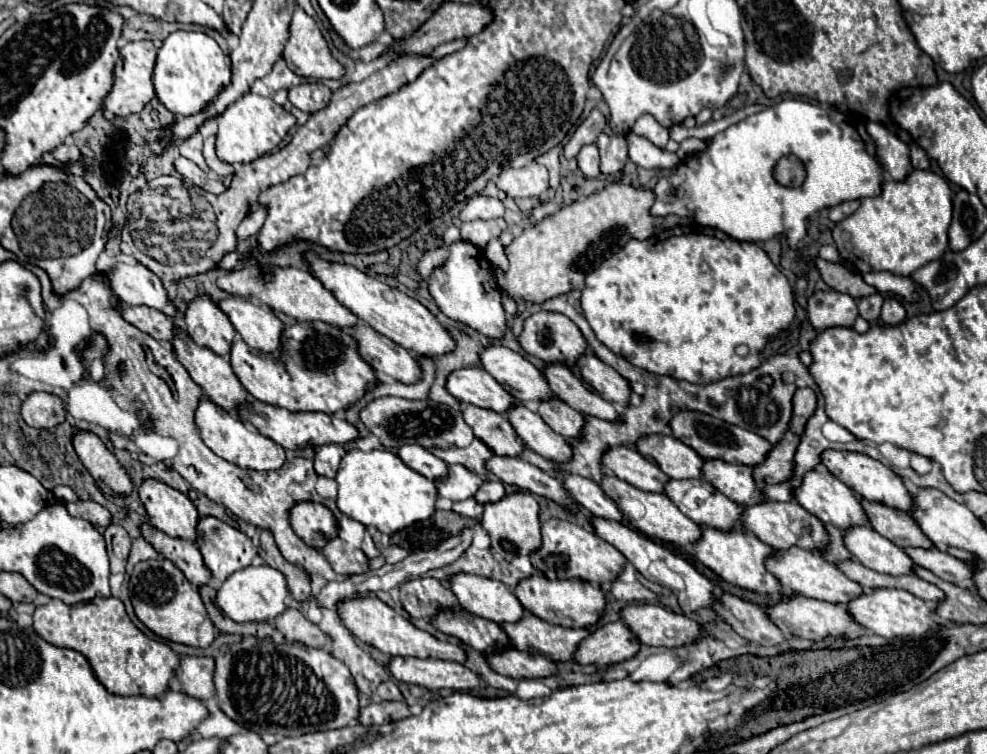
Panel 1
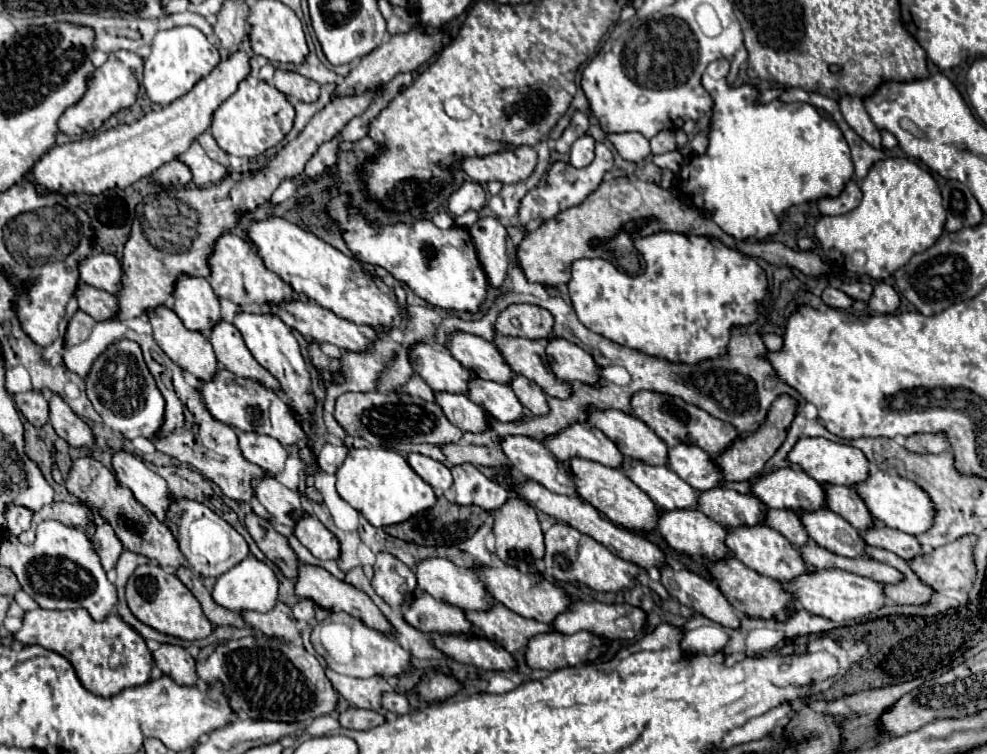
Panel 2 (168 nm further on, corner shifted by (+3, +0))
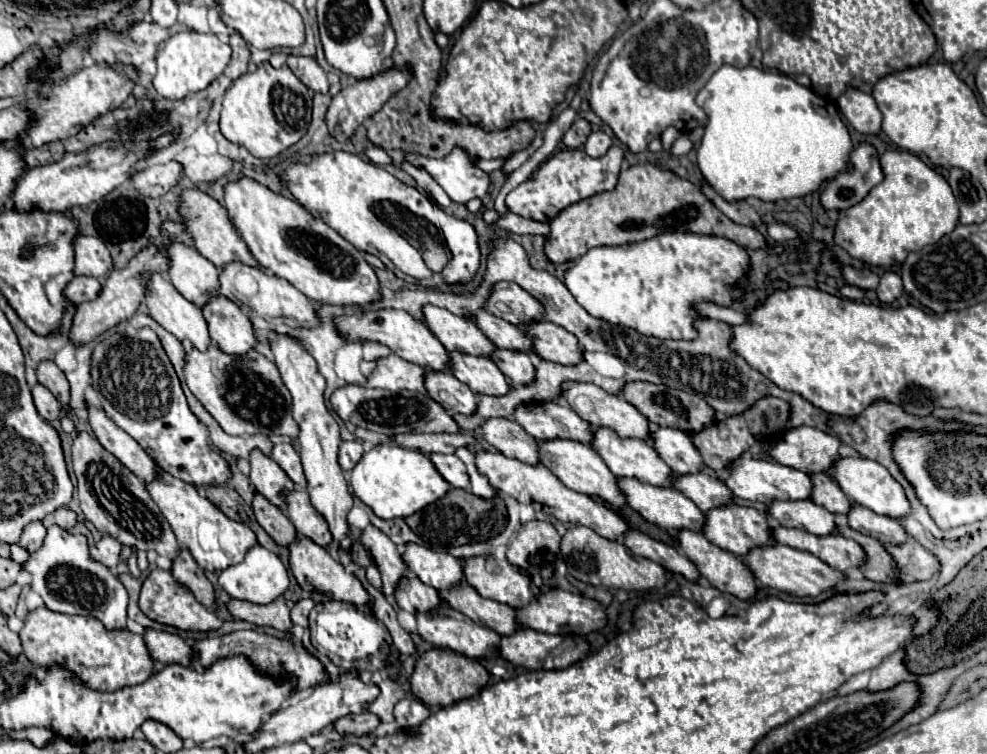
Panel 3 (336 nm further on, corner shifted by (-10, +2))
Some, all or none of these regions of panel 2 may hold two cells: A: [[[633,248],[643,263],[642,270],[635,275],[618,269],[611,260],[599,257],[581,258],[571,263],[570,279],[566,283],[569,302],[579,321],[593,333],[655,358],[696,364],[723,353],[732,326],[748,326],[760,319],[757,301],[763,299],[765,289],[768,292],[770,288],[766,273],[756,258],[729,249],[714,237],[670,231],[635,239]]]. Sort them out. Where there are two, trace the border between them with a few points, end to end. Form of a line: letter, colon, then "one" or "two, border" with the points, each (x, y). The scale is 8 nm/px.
A: one

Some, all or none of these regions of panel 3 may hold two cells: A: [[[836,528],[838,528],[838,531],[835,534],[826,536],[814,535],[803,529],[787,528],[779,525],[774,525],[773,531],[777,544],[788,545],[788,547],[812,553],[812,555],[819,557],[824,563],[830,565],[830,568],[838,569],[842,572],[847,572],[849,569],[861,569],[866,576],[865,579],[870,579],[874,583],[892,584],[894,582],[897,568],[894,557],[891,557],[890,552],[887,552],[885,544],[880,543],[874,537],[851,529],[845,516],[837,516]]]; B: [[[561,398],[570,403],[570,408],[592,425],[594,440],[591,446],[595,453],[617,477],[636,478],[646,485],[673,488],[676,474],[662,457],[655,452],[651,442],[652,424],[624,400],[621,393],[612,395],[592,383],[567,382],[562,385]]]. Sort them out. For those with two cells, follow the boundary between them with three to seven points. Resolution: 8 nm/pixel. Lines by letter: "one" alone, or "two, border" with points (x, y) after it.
A: two, border (836, 532), (852, 538), (862, 547), (866, 558), (861, 568)
B: two, border (593, 429), (599, 426), (606, 426), (622, 438), (640, 438), (650, 441)

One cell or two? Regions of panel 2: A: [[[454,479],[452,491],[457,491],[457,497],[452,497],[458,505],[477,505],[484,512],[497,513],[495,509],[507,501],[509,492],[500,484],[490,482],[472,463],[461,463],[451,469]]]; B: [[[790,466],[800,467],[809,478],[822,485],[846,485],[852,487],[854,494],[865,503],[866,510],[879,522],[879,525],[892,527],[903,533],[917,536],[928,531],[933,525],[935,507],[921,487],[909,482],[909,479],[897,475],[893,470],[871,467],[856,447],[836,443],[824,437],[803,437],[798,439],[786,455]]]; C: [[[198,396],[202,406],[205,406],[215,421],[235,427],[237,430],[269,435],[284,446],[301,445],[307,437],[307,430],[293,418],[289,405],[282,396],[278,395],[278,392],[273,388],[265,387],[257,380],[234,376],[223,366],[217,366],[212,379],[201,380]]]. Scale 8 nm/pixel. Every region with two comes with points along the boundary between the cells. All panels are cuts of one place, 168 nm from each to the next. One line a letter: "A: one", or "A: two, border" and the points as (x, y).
A: one
B: two, border (871, 467), (863, 479), (851, 486)
C: one

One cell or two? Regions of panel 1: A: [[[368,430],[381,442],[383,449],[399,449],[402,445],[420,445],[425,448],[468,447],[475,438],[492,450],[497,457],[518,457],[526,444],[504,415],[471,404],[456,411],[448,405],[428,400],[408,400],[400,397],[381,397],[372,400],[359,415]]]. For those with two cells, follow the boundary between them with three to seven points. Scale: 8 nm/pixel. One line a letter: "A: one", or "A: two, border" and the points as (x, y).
A: two, border (461, 410), (463, 420), (475, 437)

